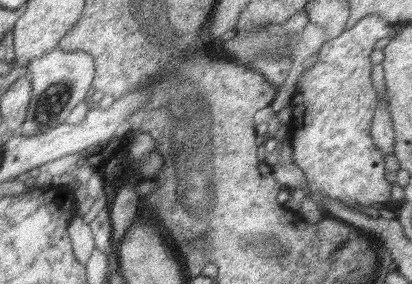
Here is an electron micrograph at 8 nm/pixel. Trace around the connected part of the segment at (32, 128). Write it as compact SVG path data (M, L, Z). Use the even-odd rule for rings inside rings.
M56 46L52 52L40 58L32 58L26 68L26 74L30 76L32 82L32 98L26 120L22 122L18 134L32 136L32 134L48 132L50 128L62 126L66 122L72 108L78 106L82 100L86 100L86 92L96 76L96 68L94 68L94 58L90 54L66 52Z

